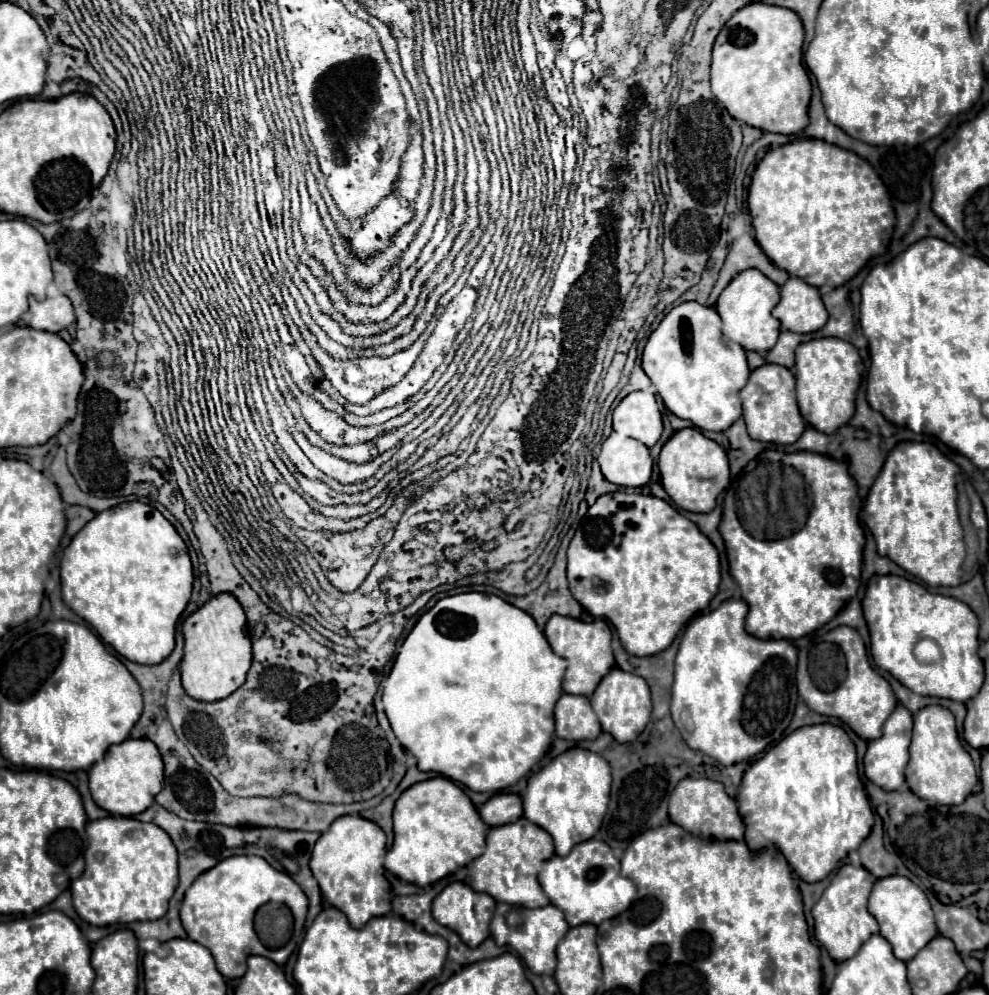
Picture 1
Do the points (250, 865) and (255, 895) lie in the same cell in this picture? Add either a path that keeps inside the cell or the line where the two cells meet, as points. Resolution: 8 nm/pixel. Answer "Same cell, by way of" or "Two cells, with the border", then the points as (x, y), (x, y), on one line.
Same cell, by way of (248, 881)

